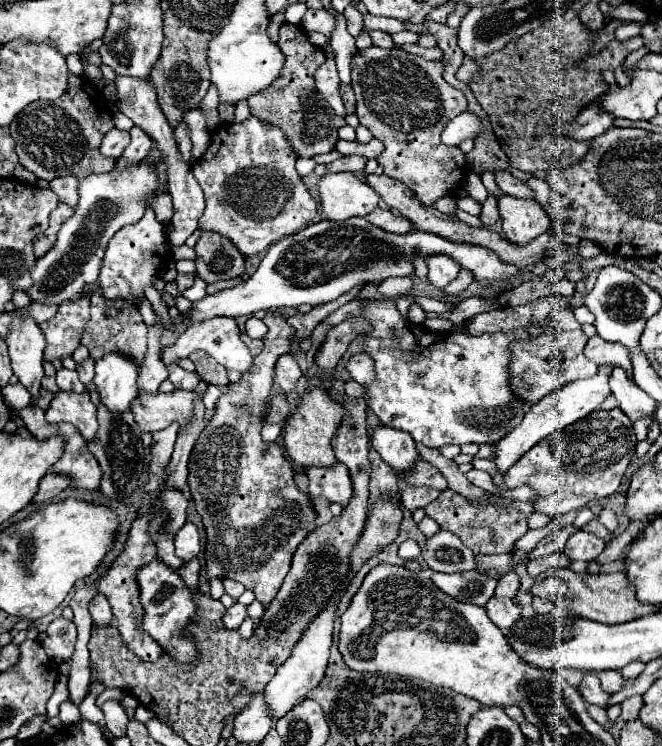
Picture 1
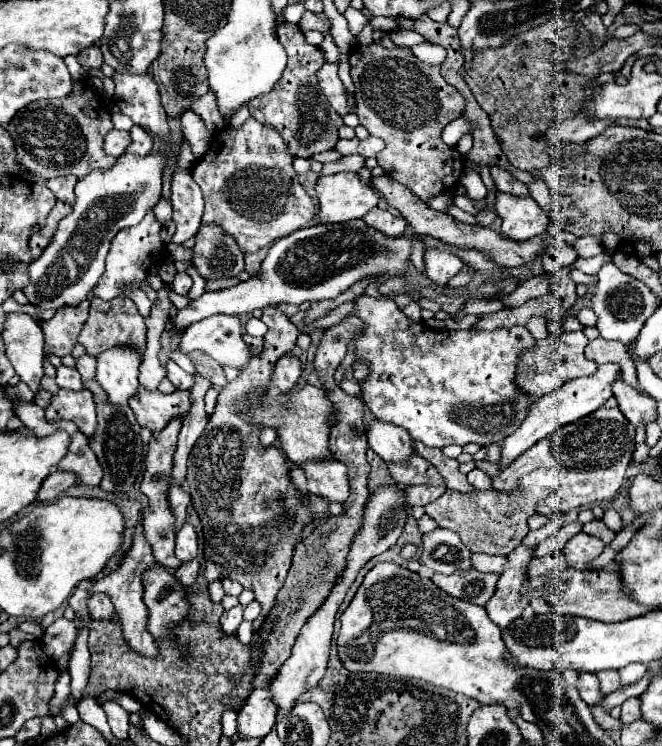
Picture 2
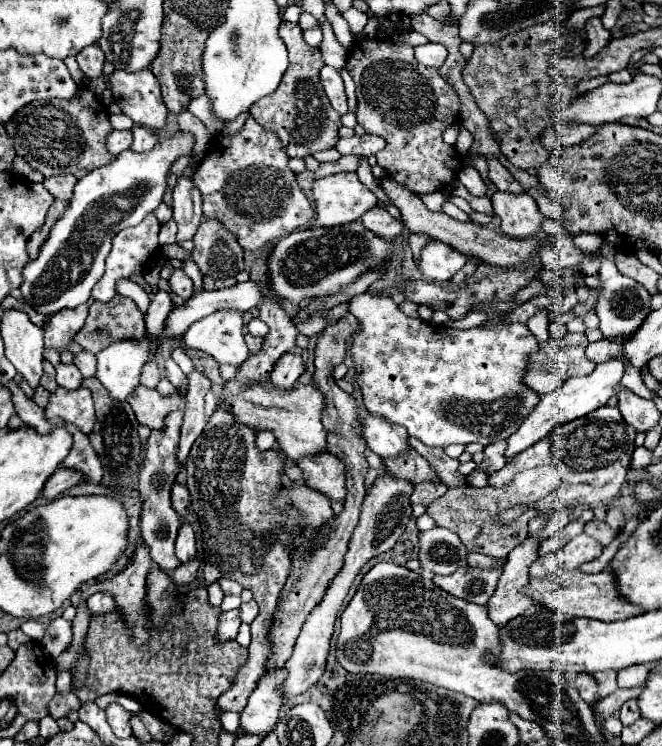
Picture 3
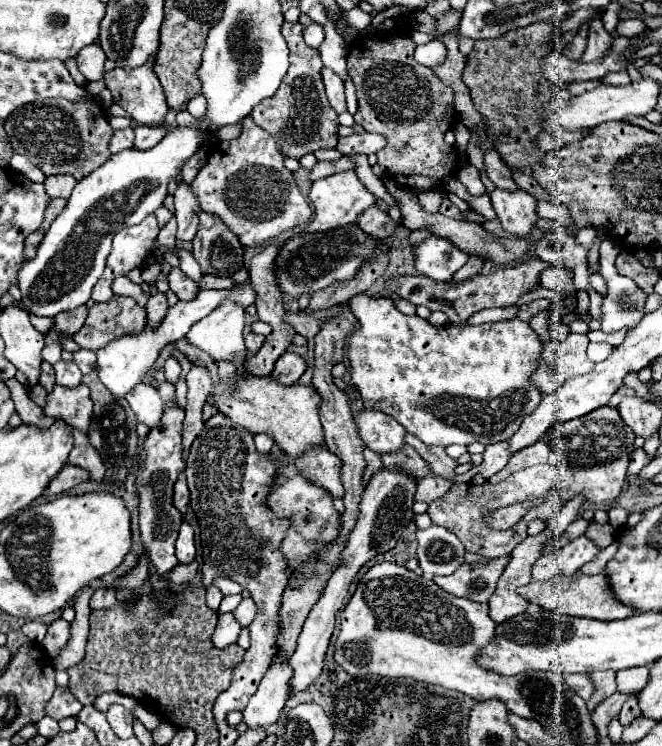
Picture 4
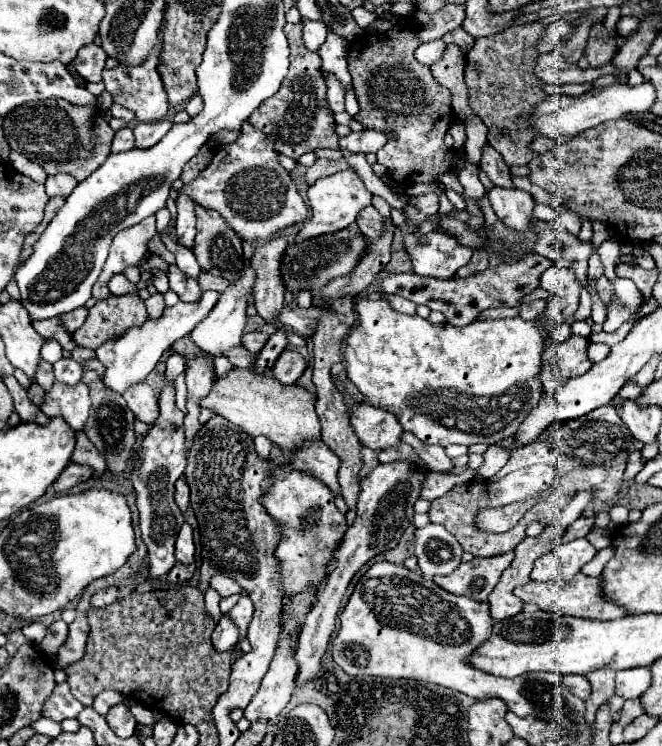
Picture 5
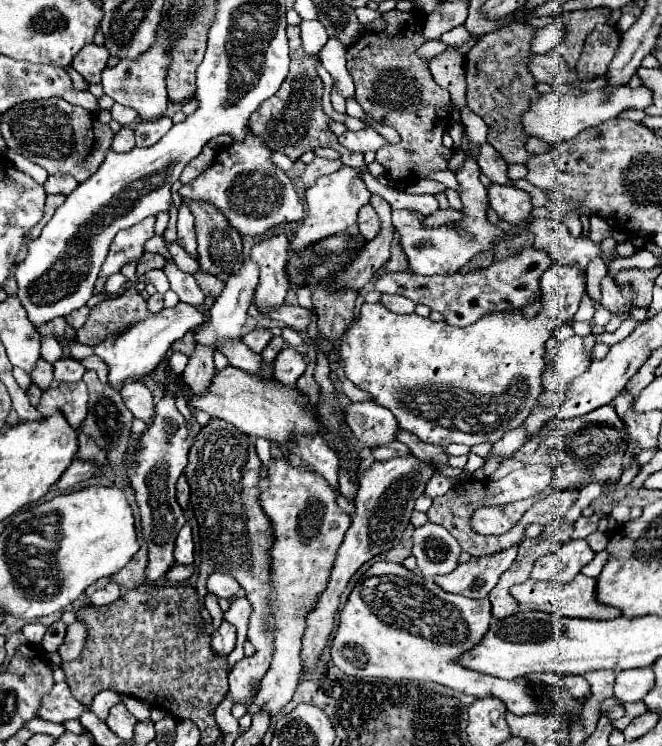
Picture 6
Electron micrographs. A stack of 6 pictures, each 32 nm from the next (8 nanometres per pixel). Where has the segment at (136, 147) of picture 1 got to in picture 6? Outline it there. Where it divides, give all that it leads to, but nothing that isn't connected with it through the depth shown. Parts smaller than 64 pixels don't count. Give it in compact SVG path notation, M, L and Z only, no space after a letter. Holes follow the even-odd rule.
M162 116L154 121L141 121L134 128L136 132L136 146L138 148L148 148L152 144L156 144L160 140L160 136L164 136L170 128L172 128L172 120L168 116Z

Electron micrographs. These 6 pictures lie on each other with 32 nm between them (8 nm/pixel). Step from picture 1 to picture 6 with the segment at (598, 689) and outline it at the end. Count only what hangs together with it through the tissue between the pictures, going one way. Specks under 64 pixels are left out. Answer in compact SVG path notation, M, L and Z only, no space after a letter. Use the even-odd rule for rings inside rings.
M564 676L562 678L568 692L574 696L574 698L580 698L580 700L586 700L588 694L590 694L590 686L586 682L584 676Z

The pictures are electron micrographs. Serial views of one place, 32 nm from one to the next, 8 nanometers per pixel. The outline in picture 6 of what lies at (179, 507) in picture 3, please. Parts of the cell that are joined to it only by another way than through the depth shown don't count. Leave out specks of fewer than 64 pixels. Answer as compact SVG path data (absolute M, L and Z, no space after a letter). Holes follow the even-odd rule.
M184 474L176 482L176 500L178 500L180 506L188 506L188 502L190 502L190 488L188 488Z

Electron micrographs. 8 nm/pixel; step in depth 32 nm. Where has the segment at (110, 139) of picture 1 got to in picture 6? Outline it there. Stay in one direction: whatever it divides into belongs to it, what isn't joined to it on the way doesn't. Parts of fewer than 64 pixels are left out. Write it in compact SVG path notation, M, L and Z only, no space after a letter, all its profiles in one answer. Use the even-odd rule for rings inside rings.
M124 126L116 136L114 136L114 142L112 142L112 150L114 152L128 152L134 148L134 132L132 128Z

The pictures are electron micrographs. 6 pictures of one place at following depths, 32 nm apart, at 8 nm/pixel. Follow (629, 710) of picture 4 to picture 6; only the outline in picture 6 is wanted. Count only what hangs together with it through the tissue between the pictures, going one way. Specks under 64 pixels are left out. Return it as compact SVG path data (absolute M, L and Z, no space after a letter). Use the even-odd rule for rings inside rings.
M638 700L638 702L626 702L624 704L624 716L620 718L620 720L614 720L612 724L616 726L616 728L620 728L620 730L624 730L636 716L640 716L640 714L644 714L646 712L646 706Z

